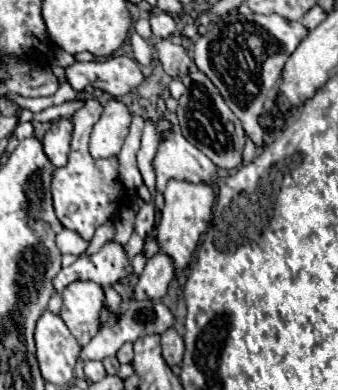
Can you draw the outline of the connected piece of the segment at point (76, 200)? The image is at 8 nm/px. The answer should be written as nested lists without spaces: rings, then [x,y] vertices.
[[[87,98],[85,106],[73,114],[71,122],[75,130],[72,134],[69,162],[63,168],[55,170],[53,182],[51,182],[53,206],[55,206],[55,214],[59,222],[69,230],[79,232],[85,240],[91,240],[95,234],[95,228],[115,216],[115,210],[125,196],[125,188],[119,182],[119,174],[117,174],[117,158],[95,160],[87,150],[91,128],[97,124],[101,114],[103,114],[103,106],[95,98]]]

